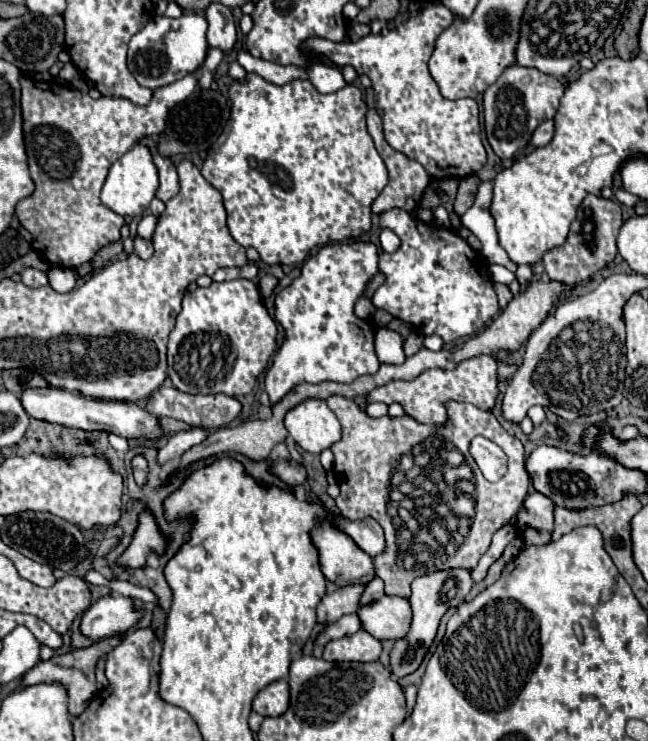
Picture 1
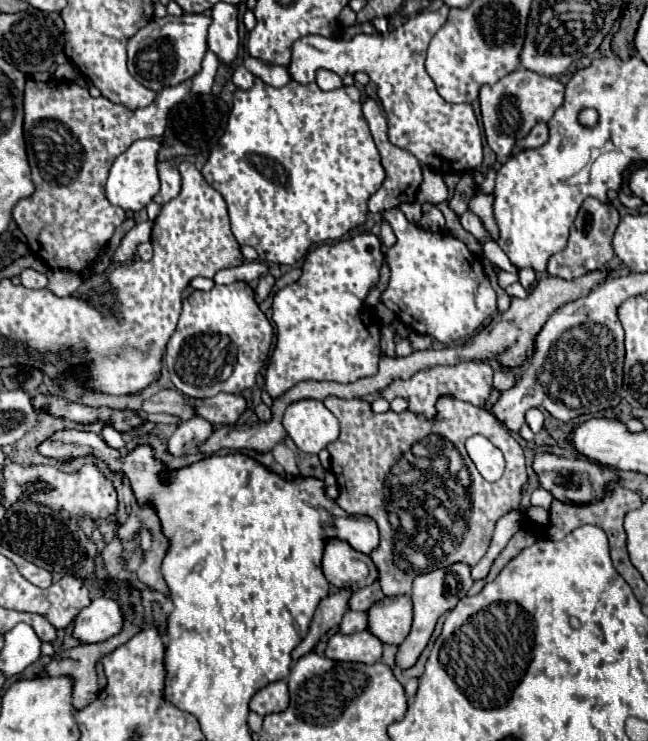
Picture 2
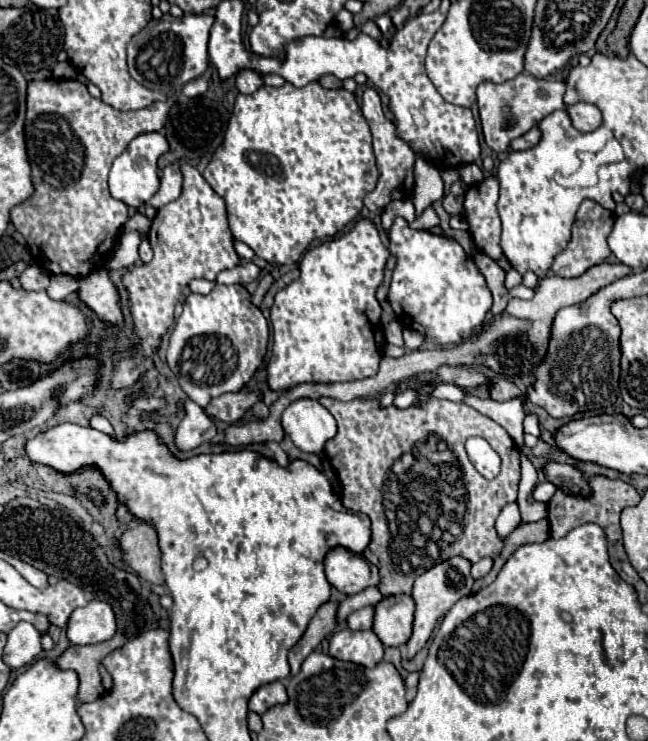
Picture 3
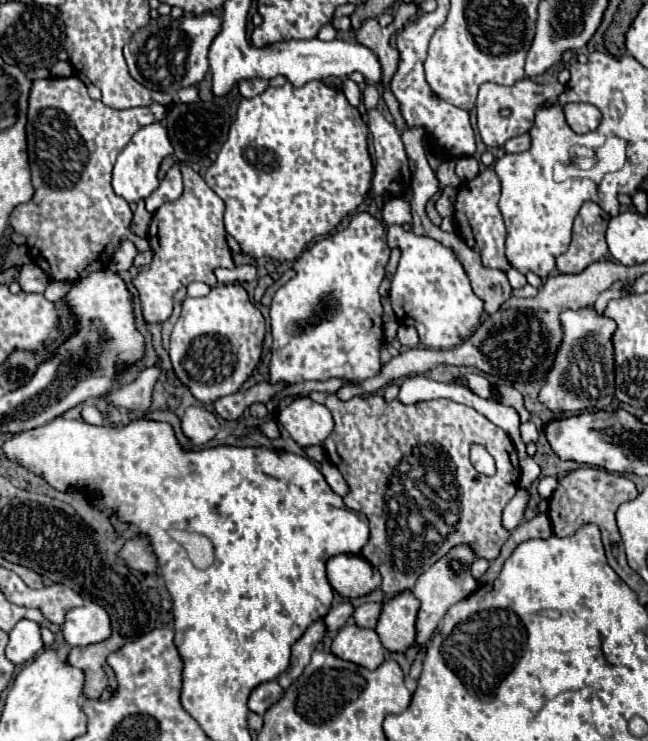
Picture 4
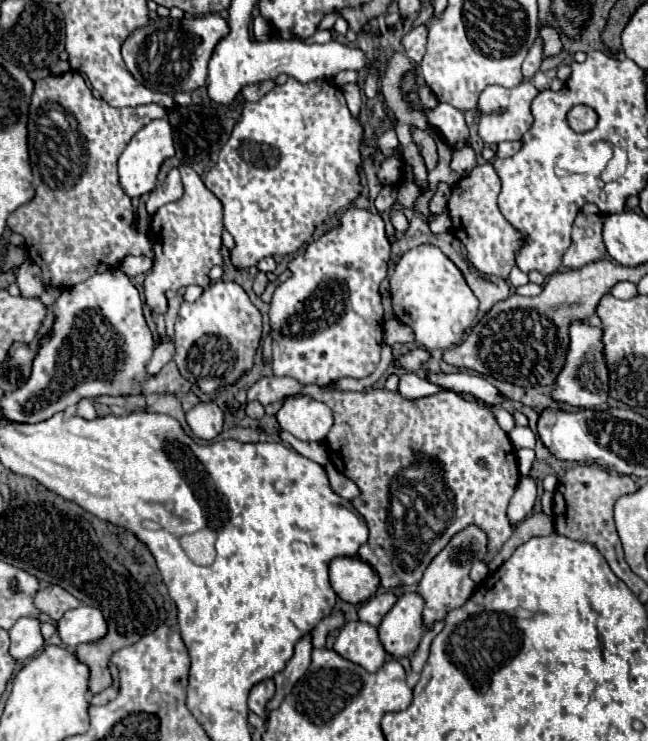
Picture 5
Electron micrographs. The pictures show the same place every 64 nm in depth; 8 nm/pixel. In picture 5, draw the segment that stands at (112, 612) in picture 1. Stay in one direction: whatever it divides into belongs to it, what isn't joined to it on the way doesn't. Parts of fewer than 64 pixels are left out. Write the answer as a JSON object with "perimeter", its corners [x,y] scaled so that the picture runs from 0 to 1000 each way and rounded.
{"perimeter":[[[130,815],[114,823],[105,823],[86,839],[86,848],[96,866],[108,874],[117,874],[127,866],[154,864],[164,856],[164,839],[154,823],[130,818]]]}

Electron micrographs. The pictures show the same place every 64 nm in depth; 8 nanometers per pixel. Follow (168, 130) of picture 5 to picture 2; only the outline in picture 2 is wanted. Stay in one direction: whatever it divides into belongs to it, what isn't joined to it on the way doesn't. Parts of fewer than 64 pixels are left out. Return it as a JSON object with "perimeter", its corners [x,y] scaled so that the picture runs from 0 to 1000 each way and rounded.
{"perimeter":[[[222,186],[222,189],[210,189],[191,208],[185,208],[173,227],[170,227],[170,238],[164,246],[164,265],[173,275],[191,281],[191,283],[204,283],[213,286],[219,283],[235,267],[238,262],[247,256],[247,246],[244,246],[244,221],[241,221],[241,211],[244,202],[250,200],[247,189],[238,186]]]}

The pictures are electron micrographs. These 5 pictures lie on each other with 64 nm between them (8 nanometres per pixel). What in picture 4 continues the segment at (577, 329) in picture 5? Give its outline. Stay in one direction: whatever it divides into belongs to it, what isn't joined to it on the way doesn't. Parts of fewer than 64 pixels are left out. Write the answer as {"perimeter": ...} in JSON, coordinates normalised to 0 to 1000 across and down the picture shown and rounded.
{"perimeter":[[[917,416],[892,421],[873,418],[867,426],[870,462],[864,478],[858,478],[855,497],[846,502],[846,513],[833,526],[833,543],[855,556],[895,556],[929,553],[948,537],[948,505],[944,505],[944,445],[951,437],[932,426],[920,426]]]}

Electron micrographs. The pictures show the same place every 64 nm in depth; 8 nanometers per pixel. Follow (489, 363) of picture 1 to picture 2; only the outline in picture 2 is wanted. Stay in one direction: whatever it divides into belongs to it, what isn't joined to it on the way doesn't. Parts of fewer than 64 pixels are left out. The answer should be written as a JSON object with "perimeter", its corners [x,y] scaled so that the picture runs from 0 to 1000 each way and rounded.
{"perimeter":[[[710,489],[704,494],[673,494],[654,502],[639,505],[633,513],[611,513],[605,516],[605,521],[590,526],[590,534],[602,543],[611,534],[630,537],[630,551],[645,559],[645,561],[657,561],[667,564],[670,559],[670,543],[673,537],[685,534],[685,532],[698,532],[701,537],[719,537],[719,543],[731,545],[731,548],[747,548],[753,532],[759,529],[759,497],[753,489]]]}

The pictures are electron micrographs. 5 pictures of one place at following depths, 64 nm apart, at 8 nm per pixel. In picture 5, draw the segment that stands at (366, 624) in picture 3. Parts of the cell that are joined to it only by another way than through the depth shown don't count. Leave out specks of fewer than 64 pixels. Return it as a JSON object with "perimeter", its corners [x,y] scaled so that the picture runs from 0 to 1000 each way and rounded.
{"perimeter":[[[605,796],[593,799],[593,802],[583,802],[583,804],[571,807],[565,815],[559,815],[559,821],[552,823],[552,834],[559,839],[583,845],[590,839],[593,829],[611,815],[611,810],[614,810],[614,804]]]}

